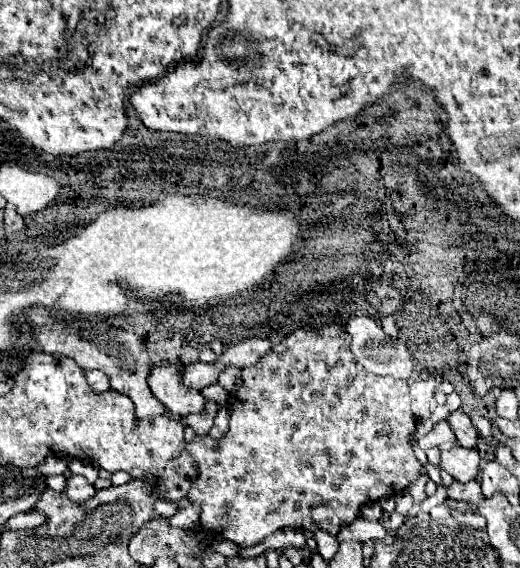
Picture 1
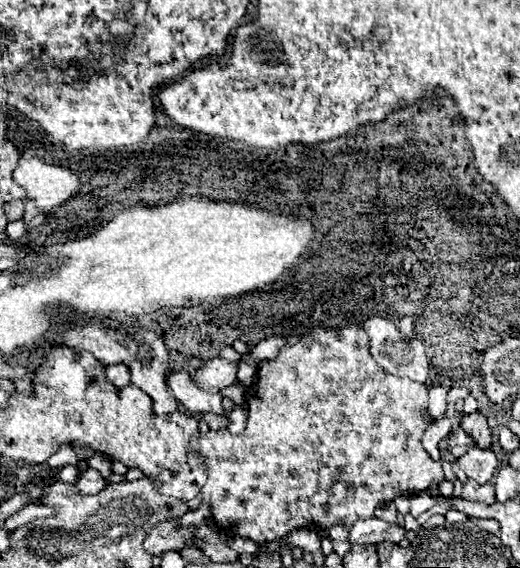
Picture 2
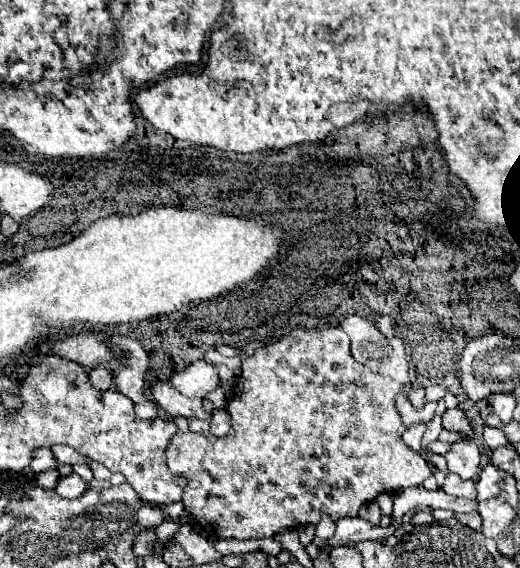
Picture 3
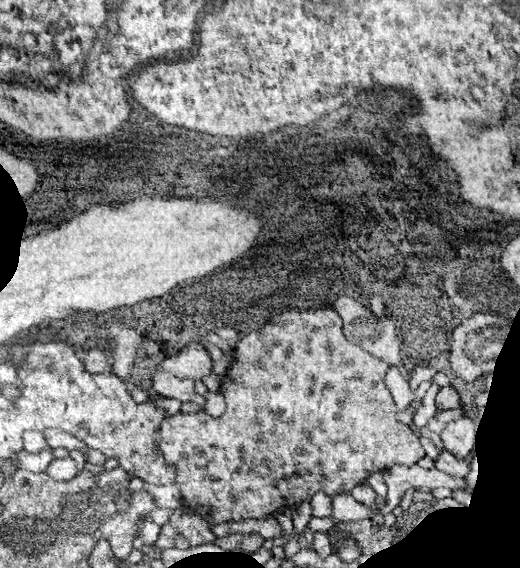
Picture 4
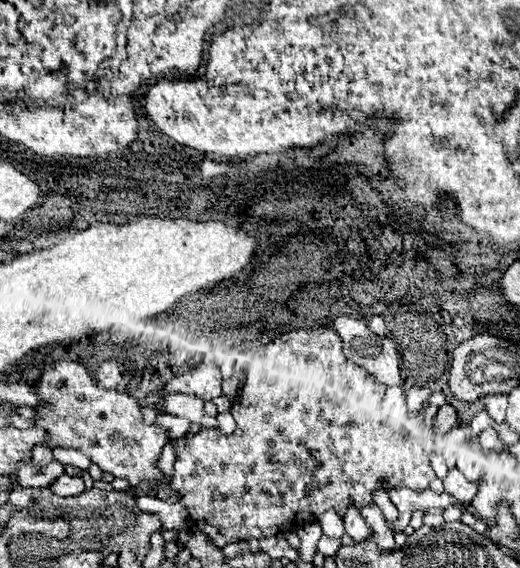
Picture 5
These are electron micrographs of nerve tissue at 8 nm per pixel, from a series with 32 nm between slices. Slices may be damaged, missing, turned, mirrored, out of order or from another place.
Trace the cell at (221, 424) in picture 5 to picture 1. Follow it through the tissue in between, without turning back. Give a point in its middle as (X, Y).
(221, 424)

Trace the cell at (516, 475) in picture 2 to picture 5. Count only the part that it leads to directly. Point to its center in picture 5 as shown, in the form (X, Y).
(497, 486)

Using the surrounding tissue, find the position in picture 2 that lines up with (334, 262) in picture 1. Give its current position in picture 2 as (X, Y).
(355, 262)

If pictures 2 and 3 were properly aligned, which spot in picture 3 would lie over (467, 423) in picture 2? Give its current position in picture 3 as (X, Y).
(450, 420)

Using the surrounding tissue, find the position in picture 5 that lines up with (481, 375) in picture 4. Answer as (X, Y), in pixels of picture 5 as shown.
(482, 395)

